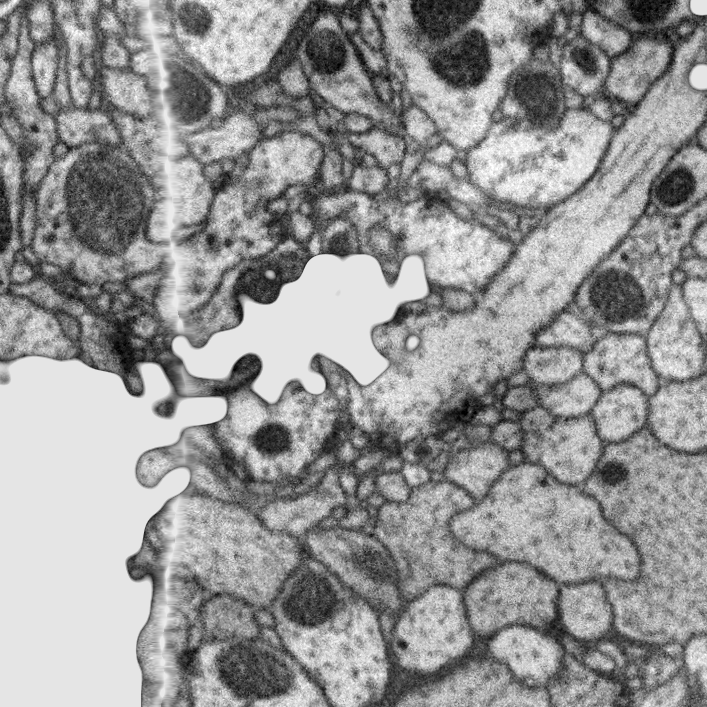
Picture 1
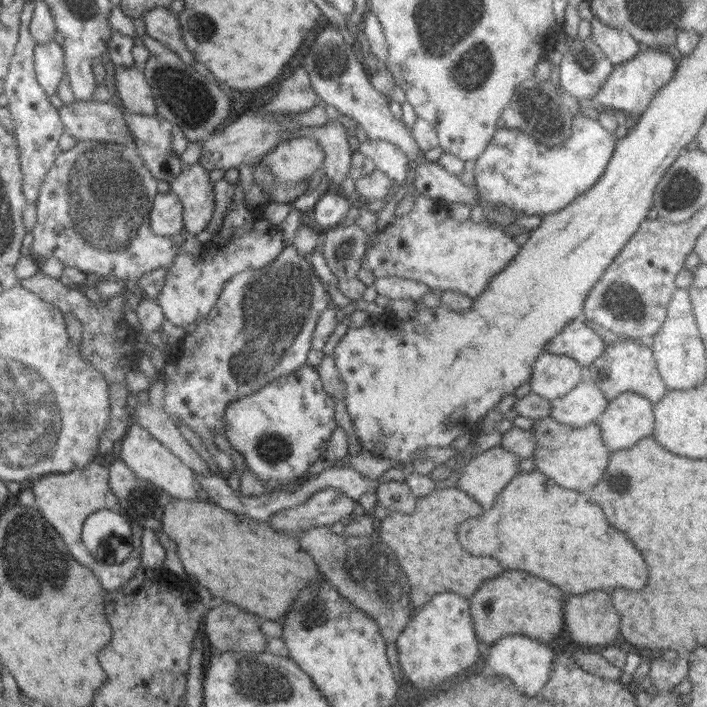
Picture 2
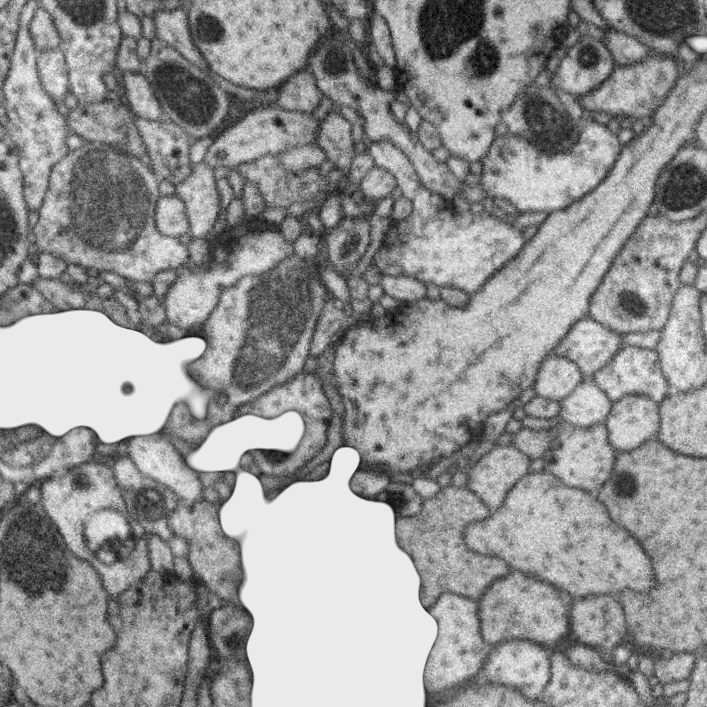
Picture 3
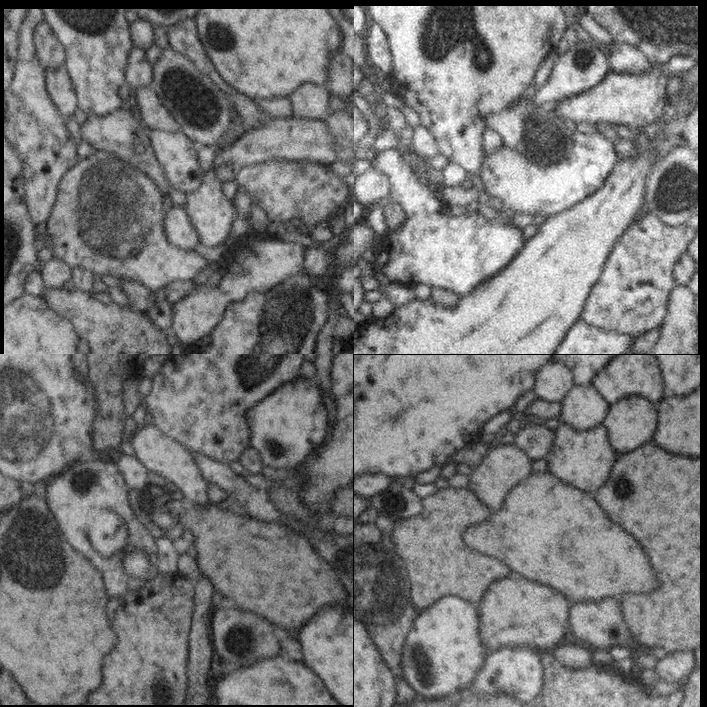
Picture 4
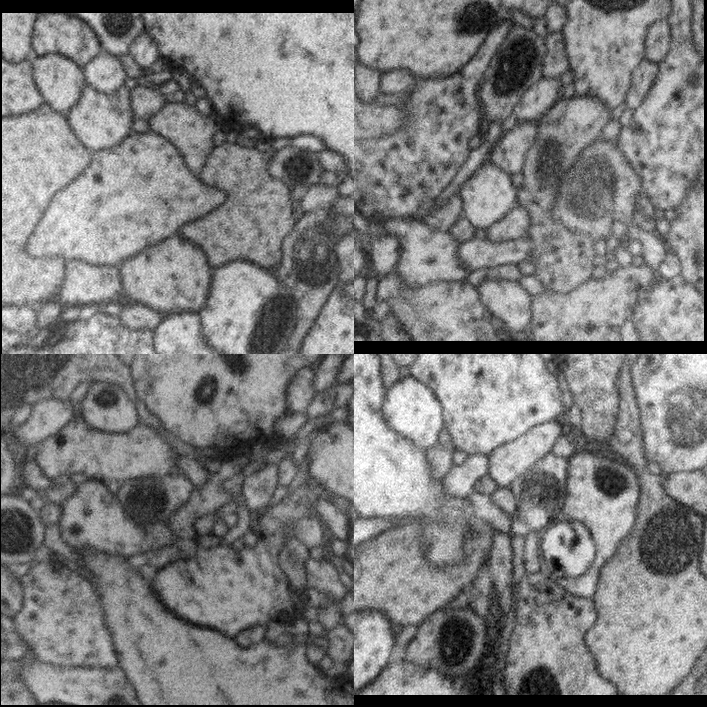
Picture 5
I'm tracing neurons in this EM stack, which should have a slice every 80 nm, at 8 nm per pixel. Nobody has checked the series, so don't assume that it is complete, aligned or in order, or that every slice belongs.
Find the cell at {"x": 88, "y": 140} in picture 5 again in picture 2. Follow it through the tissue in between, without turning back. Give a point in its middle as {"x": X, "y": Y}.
{"x": 574, "y": 457}

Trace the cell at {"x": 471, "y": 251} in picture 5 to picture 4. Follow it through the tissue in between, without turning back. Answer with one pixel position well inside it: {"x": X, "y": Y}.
{"x": 108, "y": 216}

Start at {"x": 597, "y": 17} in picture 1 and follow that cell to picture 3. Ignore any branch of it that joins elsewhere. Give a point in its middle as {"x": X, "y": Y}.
{"x": 626, "y": 51}

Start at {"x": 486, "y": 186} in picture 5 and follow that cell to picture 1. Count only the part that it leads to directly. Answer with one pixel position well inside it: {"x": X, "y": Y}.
{"x": 194, "y": 193}

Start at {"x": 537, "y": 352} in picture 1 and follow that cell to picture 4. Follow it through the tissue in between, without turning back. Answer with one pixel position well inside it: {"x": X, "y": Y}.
{"x": 554, "y": 381}

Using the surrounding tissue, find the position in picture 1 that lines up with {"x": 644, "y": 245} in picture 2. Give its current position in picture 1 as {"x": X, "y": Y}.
{"x": 644, "y": 238}

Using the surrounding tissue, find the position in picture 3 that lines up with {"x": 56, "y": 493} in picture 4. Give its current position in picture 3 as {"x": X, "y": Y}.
{"x": 57, "y": 496}

